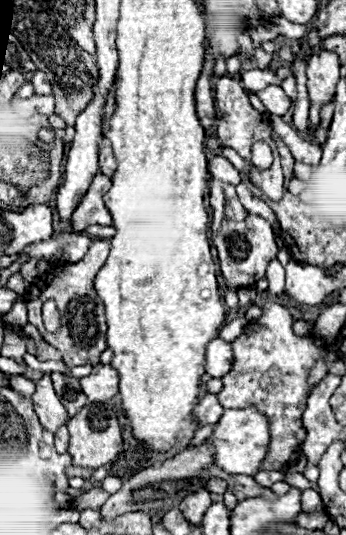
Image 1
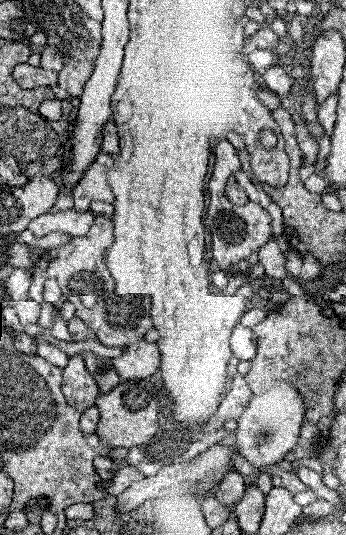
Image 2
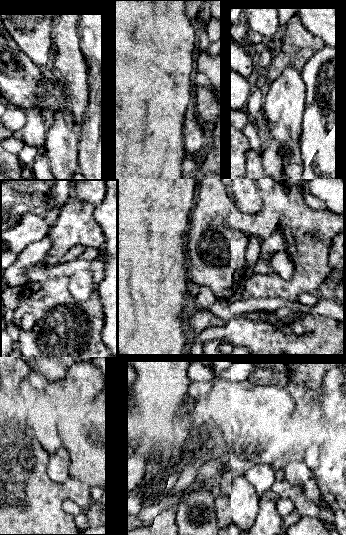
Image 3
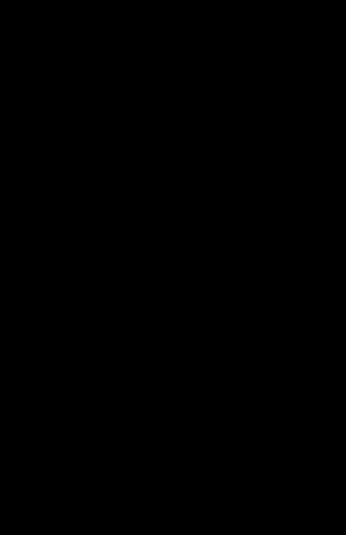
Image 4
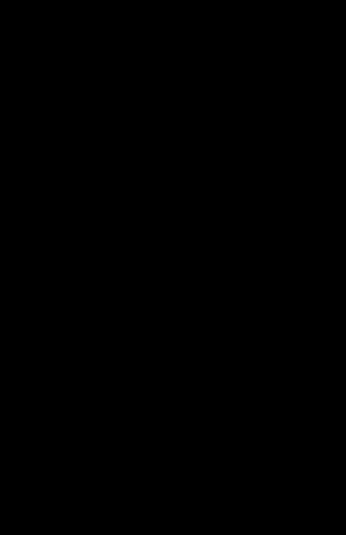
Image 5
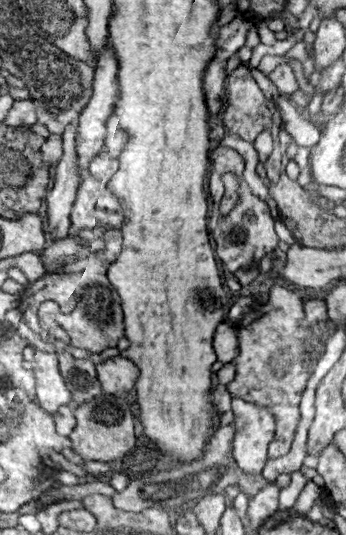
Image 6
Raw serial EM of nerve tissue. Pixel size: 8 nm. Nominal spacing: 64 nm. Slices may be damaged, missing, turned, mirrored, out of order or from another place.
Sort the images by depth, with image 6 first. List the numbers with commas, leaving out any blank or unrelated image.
6, 1, 2, 3

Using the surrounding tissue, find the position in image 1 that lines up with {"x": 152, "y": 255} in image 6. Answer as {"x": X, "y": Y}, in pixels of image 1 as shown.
{"x": 141, "y": 264}

